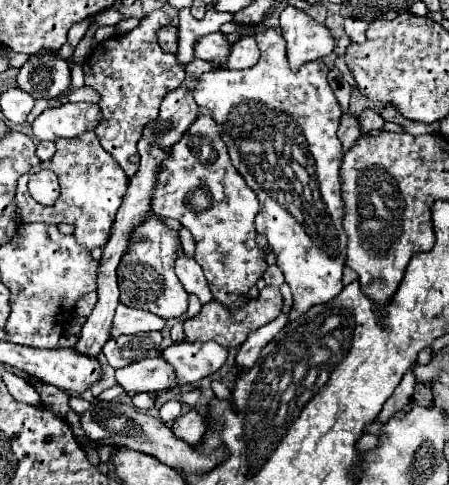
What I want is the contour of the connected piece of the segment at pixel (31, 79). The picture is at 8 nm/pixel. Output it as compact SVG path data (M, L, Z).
M40 52L20 68L18 88L34 98L58 98L70 88L70 66L56 52Z

